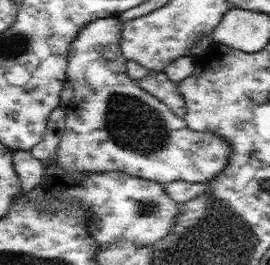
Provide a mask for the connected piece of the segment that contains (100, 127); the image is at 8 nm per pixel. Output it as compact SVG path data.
M117 16L109 18L96 18L93 22L85 25L77 34L75 42L70 47L68 54L68 65L66 68L67 82L69 82L74 90L73 98L67 105L66 112L66 127L61 140L59 141L56 150L56 159L58 165L61 165L69 174L73 173L100 173L119 171L127 175L137 176L139 178L146 178L147 180L154 180L160 182L162 185L168 182L185 181L185 182L202 182L211 183L216 176L225 168L225 165L230 161L232 150L230 144L220 136L212 132L205 132L199 130L191 130L183 118L175 115L164 102L161 102L156 96L145 92L126 71L126 65L129 61L125 58L120 47L121 34L124 27Z

